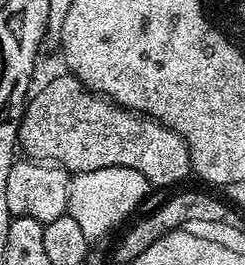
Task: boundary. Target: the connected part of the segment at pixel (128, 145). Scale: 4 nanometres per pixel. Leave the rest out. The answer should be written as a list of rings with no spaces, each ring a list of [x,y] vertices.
[[[62,72],[62,73],[63,74],[57,75],[56,78],[49,79],[48,82],[45,83],[44,86],[41,87],[39,91],[37,91],[38,89],[36,89],[34,91],[34,93],[32,93],[30,95],[30,98],[29,98],[27,105],[24,106],[24,108],[23,108],[23,119],[21,119],[19,121],[19,140],[18,140],[17,146],[18,146],[18,149],[20,151],[22,151],[22,153],[23,153],[23,150],[25,153],[27,153],[24,155],[26,155],[26,157],[28,159],[38,160],[41,162],[46,162],[48,164],[54,164],[56,166],[62,166],[64,170],[70,172],[72,175],[80,174],[81,172],[97,172],[97,168],[133,168],[137,172],[141,172],[141,176],[145,176],[145,180],[152,187],[155,187],[155,186],[175,186],[175,185],[176,185],[175,187],[178,187],[180,184],[183,184],[183,183],[178,184],[178,182],[185,181],[186,178],[189,176],[192,177],[193,171],[191,169],[191,157],[189,156],[189,150],[187,148],[187,145],[185,144],[185,142],[183,140],[181,140],[181,136],[177,132],[173,132],[167,126],[162,126],[162,124],[160,122],[155,121],[155,119],[153,119],[153,118],[147,118],[144,114],[136,114],[134,110],[126,110],[126,108],[124,108],[124,106],[117,105],[116,102],[112,102],[110,98],[108,98],[102,94],[94,94],[92,92],[92,90],[87,89],[87,86],[85,84],[81,84],[81,80],[77,80],[69,72]]]

